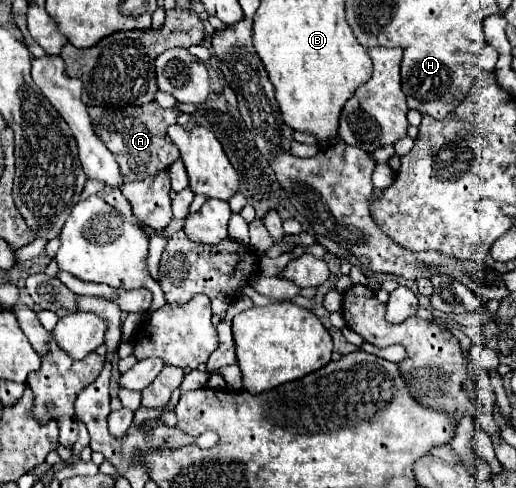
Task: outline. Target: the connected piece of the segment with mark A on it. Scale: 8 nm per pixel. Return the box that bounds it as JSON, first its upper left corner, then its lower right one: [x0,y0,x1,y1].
[88,101,180,181]

